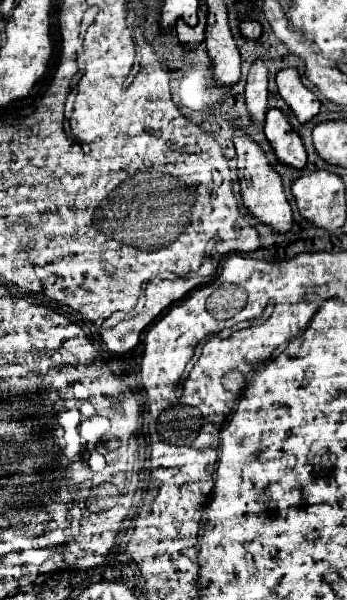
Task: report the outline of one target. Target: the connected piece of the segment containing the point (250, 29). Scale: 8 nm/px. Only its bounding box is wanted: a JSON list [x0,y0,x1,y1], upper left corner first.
[241,21,261,41]

